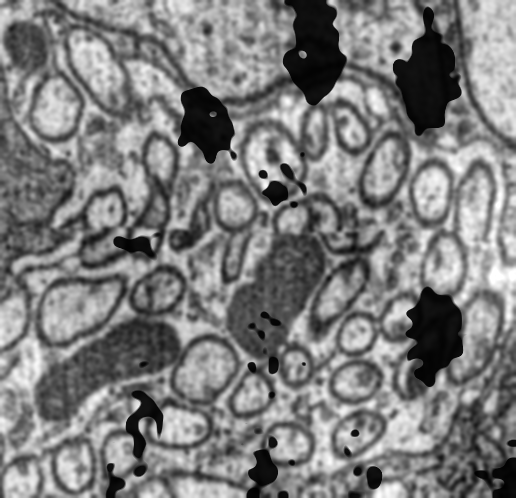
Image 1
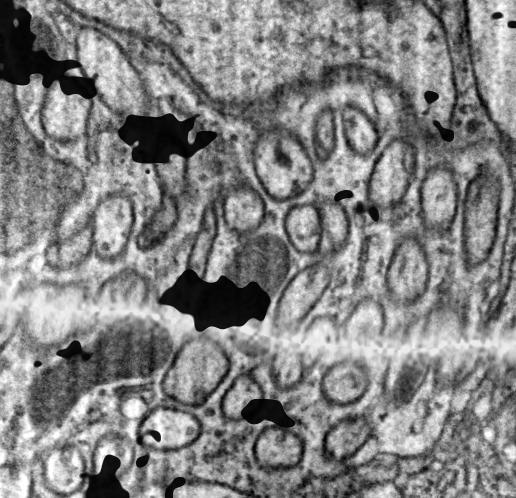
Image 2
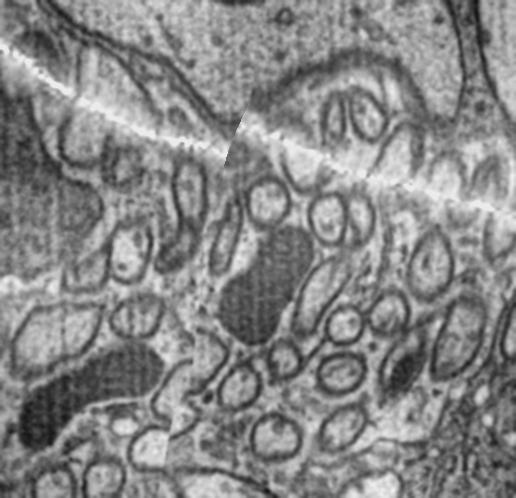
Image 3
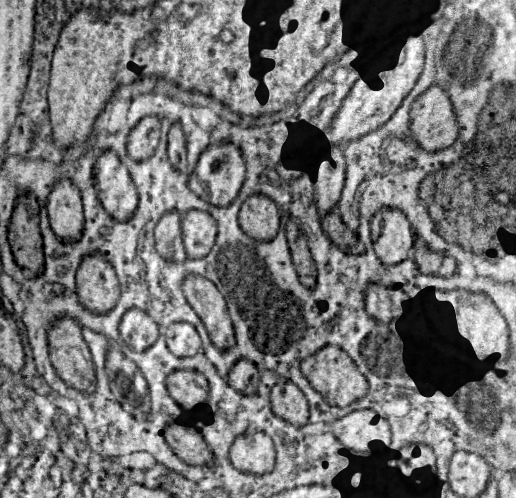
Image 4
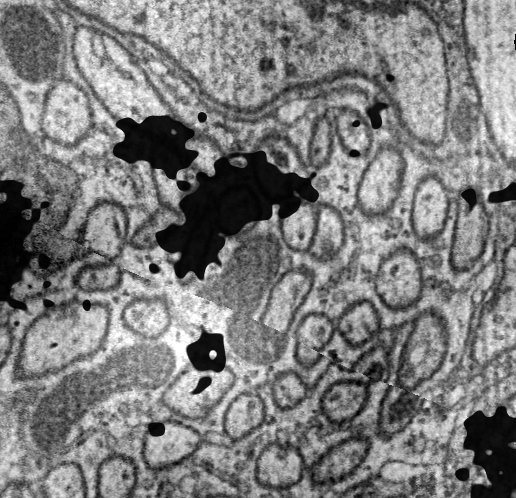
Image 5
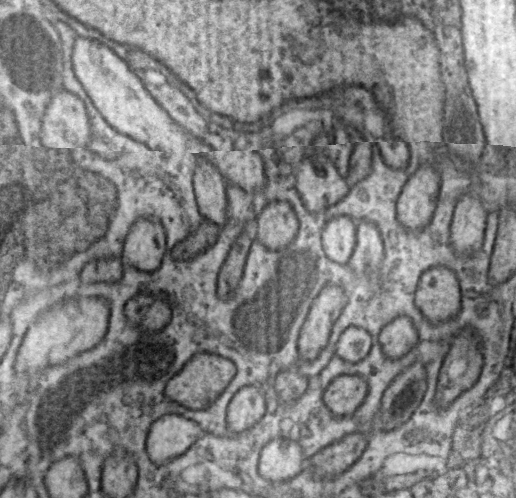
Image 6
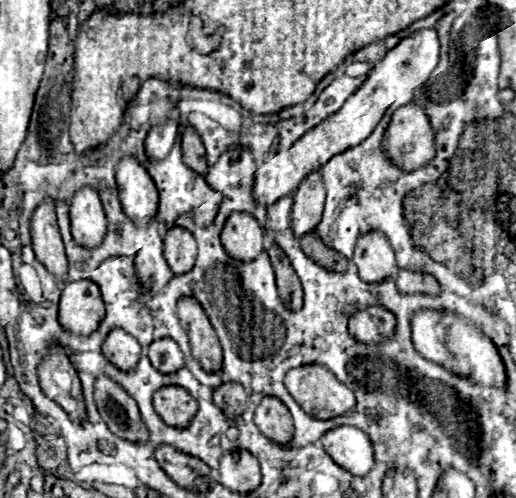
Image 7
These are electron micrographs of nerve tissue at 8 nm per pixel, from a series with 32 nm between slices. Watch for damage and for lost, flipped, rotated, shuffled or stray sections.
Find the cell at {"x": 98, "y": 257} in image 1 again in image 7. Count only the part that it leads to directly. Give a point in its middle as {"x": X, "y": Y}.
{"x": 406, "y": 282}

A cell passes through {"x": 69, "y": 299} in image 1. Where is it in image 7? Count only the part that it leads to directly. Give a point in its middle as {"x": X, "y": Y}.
{"x": 445, "y": 339}

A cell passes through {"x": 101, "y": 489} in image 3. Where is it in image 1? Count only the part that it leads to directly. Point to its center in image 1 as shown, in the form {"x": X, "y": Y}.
{"x": 123, "y": 451}

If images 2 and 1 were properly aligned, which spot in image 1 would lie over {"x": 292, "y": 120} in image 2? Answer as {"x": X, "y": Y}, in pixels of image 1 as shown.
{"x": 283, "y": 121}

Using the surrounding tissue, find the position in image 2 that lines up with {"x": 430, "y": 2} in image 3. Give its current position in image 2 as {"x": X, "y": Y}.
{"x": 422, "y": 20}

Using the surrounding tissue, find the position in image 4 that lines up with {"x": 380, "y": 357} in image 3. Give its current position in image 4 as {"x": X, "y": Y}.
{"x": 146, "y": 369}

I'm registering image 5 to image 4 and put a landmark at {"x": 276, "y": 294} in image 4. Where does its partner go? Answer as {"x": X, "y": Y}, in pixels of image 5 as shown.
{"x": 221, "y": 284}

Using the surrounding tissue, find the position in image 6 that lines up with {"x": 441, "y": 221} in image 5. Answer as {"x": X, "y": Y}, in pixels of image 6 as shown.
{"x": 480, "y": 232}

